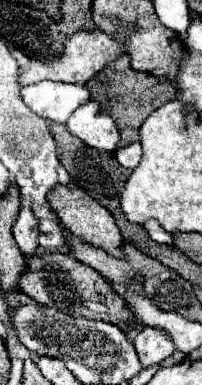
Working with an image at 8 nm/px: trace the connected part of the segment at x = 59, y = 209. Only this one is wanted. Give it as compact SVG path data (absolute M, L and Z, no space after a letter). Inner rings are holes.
M57 184L57 188L53 188L53 192L49 192L49 206L51 206L51 210L55 210L57 218L61 220L61 224L65 228L69 228L71 234L87 240L93 246L103 248L105 252L109 252L113 256L121 256L123 254L121 252L123 236L121 236L113 216L109 214L107 208L103 208L97 200L93 200L83 188L71 188L71 186Z

